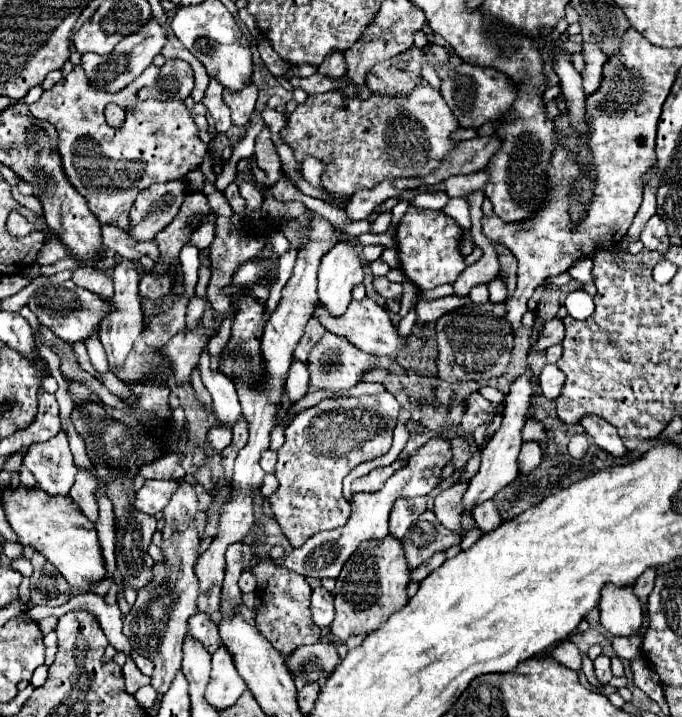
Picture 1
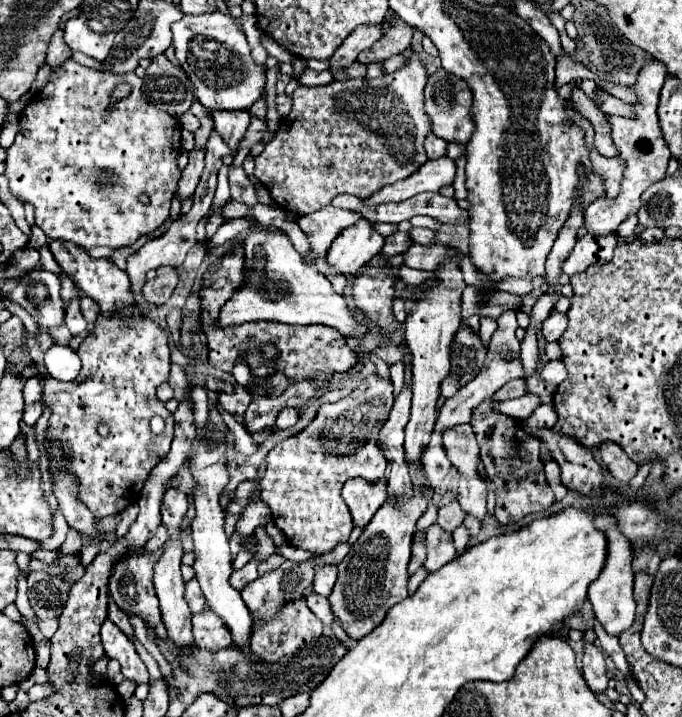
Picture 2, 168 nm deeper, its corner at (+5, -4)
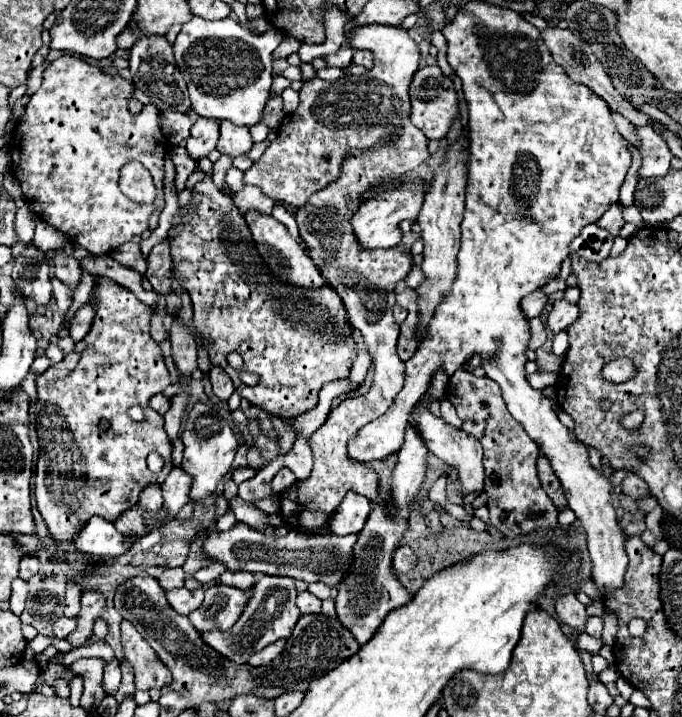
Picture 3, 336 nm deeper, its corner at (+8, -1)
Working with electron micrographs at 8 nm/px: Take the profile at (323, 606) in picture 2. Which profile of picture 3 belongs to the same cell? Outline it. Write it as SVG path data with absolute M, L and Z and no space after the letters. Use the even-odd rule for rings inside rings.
M309 591L299 593L297 595L297 607L301 609L301 613L321 613L321 599L317 599L315 595L311 595Z

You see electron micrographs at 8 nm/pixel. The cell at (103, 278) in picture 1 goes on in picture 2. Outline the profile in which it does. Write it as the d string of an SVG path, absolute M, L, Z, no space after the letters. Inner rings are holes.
M82 296L80 310L82 310L82 316L86 318L86 322L90 322L90 324L98 318L98 304L94 300L90 300L88 296Z

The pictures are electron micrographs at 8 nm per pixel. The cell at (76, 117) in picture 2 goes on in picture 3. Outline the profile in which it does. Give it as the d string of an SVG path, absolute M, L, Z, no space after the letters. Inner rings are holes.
M59 57L47 65L43 71L43 85L31 95L25 115L17 121L13 137L7 145L13 159L13 173L21 183L21 191L33 211L65 233L71 243L85 247L93 255L109 253L119 245L141 235L149 227L149 217L157 207L165 205L165 155L171 151L171 143L161 131L159 111L153 103L143 105L141 113L129 111L129 101L133 99L135 85L119 75L109 75L101 67L93 67L79 57ZM139 161L153 173L157 199L151 205L141 205L127 199L119 191L119 169L129 163Z

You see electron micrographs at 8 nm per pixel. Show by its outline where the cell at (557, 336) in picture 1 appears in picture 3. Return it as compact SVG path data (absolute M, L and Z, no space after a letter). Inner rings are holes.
M559 299L559 301L553 303L553 307L551 307L549 315L547 315L545 325L547 325L549 331L559 333L567 325L571 325L575 319L577 319L577 305L571 305L565 299Z

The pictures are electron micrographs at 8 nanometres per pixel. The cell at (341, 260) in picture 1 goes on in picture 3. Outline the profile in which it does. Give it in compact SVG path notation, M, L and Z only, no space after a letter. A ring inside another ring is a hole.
M419 181L405 183L403 187L399 187L395 191L387 191L379 197L373 197L373 199L361 203L357 213L351 217L351 227L353 227L357 243L363 249L395 247L401 241L399 223L403 219L417 219L417 215L421 211L421 205L423 205L423 185Z

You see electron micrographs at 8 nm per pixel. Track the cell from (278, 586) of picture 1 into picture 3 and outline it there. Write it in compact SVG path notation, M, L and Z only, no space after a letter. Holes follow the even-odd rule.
M279 639L279 641L275 641L273 645L267 645L265 649L257 651L257 653L249 659L249 663L251 663L251 665L255 665L255 667L271 663L271 661L273 661L281 651L283 651L283 645L285 645L285 639Z

